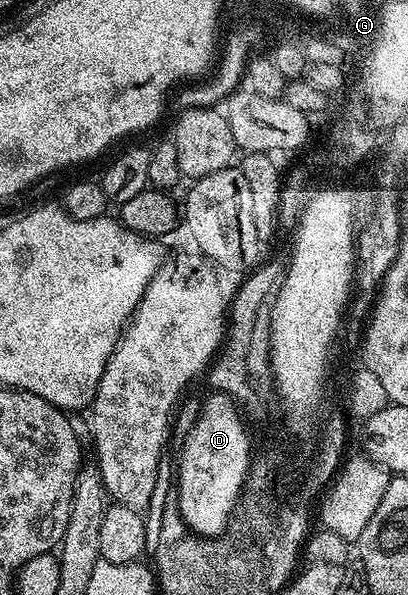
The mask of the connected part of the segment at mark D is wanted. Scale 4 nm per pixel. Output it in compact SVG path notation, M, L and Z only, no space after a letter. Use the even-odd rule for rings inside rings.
M212 393L211 398L198 411L196 424L186 431L186 438L179 462L179 488L175 496L180 504L180 514L190 530L200 537L218 537L227 529L227 522L234 515L241 488L253 459L253 442L242 414L228 395Z

